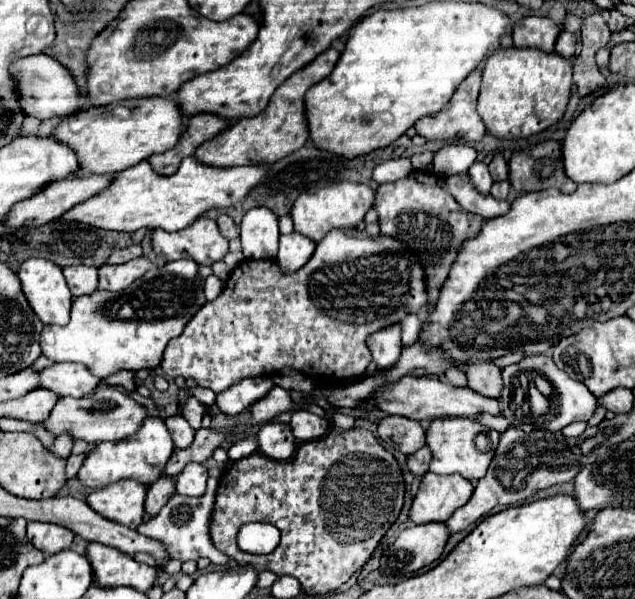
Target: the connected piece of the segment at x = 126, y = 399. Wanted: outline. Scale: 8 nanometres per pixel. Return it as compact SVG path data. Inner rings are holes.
M99 387L89 397L81 397L81 399L61 397L59 403L53 407L51 415L43 421L43 427L53 437L67 433L73 437L73 441L83 439L87 443L101 443L101 441L121 441L121 439L133 435L145 417L147 417L145 407L135 403L129 395L125 395L113 387Z

